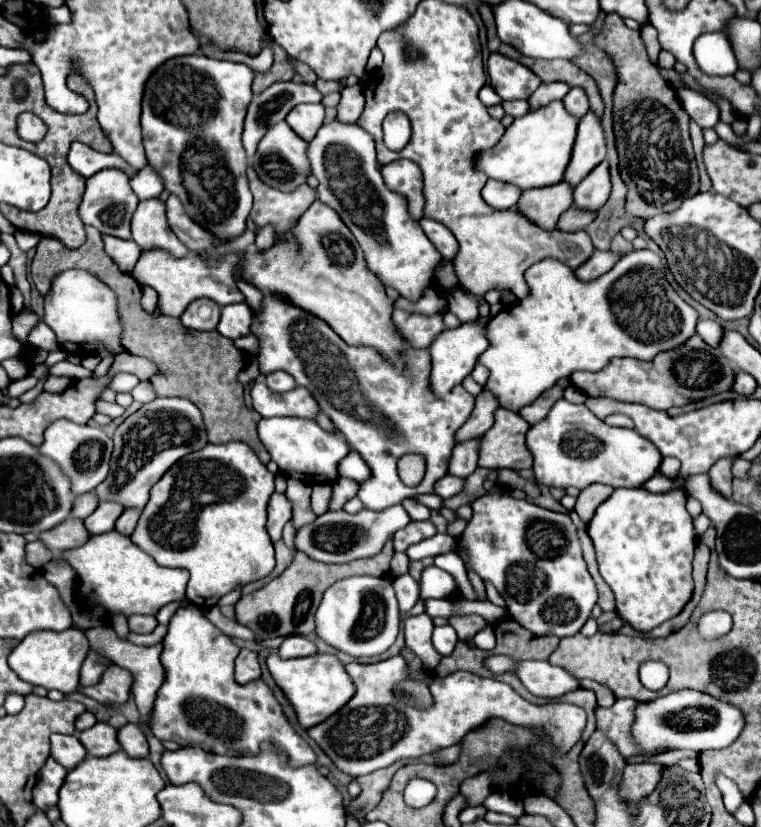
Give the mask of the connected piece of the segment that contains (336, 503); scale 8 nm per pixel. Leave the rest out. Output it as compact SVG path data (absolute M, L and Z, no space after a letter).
M338 478L332 486L332 498L328 504L328 510L342 510L342 506L352 500L358 492L358 484L354 484L352 480L346 478Z

